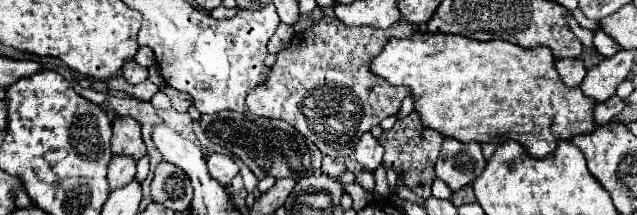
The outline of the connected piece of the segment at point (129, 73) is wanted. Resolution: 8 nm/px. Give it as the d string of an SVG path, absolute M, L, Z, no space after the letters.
M128 59L128 61L124 63L124 67L122 67L122 77L124 77L128 83L132 83L132 85L146 81L146 75L148 75L148 69L140 67L134 59Z

